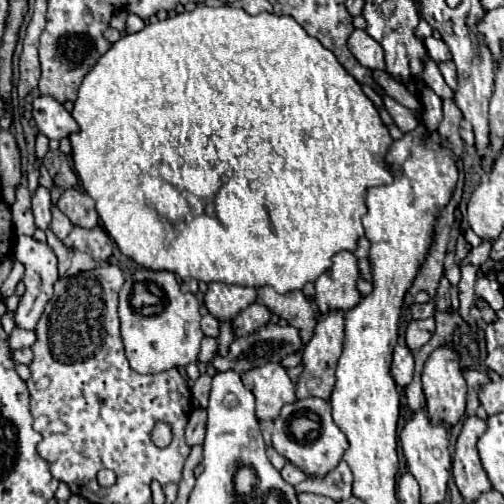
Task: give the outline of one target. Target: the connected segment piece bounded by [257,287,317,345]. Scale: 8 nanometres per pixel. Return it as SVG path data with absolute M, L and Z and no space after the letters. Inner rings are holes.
M259 287L257 289L257 303L265 305L279 319L285 319L289 325L299 329L303 345L309 343L313 329L315 329L317 309L311 305L311 301L301 291L291 291L291 293L279 295L271 287Z

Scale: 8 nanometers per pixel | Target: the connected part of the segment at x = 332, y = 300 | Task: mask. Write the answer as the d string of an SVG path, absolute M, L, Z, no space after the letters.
M341 251L333 257L331 269L327 269L315 281L315 305L319 313L347 313L351 307L361 303L361 293L357 289L359 265L357 257L351 251Z

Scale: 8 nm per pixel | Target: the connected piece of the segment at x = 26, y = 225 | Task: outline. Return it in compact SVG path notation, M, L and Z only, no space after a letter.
M19 185L19 187L17 187L17 199L15 199L15 203L11 205L15 231L21 233L21 235L29 235L29 237L35 233L33 213L31 213L31 199L33 199L33 193L31 193L27 187Z

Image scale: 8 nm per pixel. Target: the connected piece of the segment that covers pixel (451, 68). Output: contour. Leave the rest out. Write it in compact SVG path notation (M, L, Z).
M447 59L447 61L439 63L439 69L441 69L441 73L443 73L445 83L447 83L451 89L455 89L455 85L457 85L457 71L455 71L455 63L453 63L451 59Z

